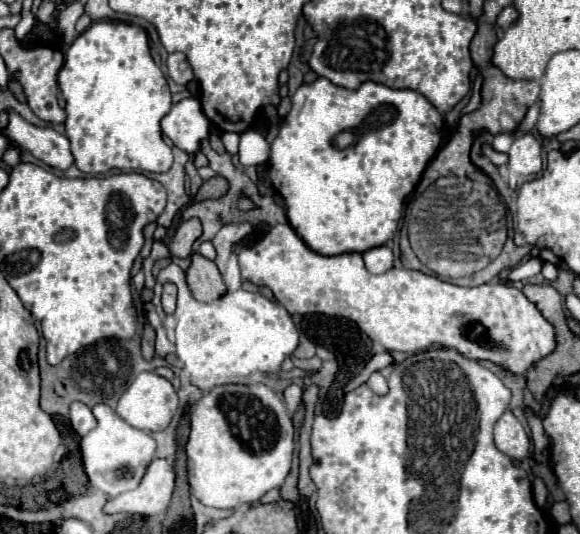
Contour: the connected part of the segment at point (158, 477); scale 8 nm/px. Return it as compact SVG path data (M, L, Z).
M155 458L147 468L141 484L113 500L103 508L105 514L139 514L139 516L157 516L167 510L175 488L175 472L171 460Z

